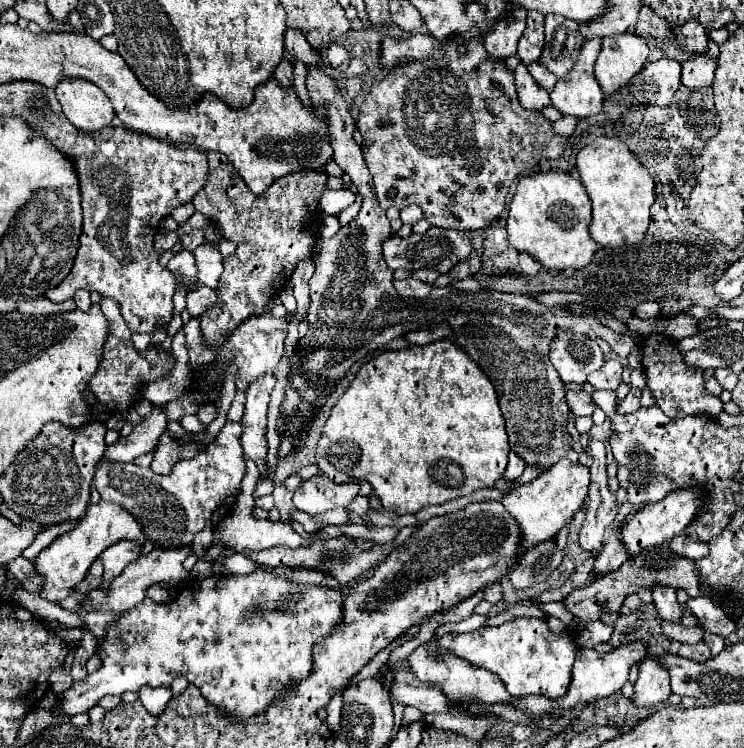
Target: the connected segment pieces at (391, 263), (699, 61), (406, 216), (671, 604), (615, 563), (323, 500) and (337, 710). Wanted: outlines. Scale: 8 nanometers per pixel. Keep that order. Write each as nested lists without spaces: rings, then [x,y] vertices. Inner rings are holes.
[[[429,228],[425,234],[411,234],[407,238],[391,236],[387,242],[383,242],[383,256],[391,270],[403,268],[403,270],[419,270],[419,268],[431,268],[439,274],[447,274],[453,266],[459,262],[467,262],[469,256],[475,252],[471,242],[471,230],[449,230],[449,228]]]
[[[709,54],[691,56],[681,66],[683,66],[681,82],[687,88],[705,88],[705,86],[713,84],[713,76],[715,76],[715,68],[717,68],[717,60],[713,56],[709,56]]]
[[[407,206],[407,208],[403,208],[403,210],[401,210],[401,220],[403,220],[403,224],[415,224],[415,222],[419,222],[421,218],[423,218],[421,208]]]
[[[655,584],[651,588],[651,592],[653,592],[653,604],[655,604],[659,616],[665,618],[665,620],[671,620],[671,622],[679,622],[683,610],[681,610],[681,604],[677,602],[675,588],[667,588],[663,584]]]
[[[615,528],[615,532],[609,536],[609,540],[607,540],[605,546],[603,546],[603,550],[599,552],[599,558],[595,560],[593,578],[605,576],[605,574],[613,572],[613,570],[619,568],[627,558],[629,558],[629,556],[627,556],[627,552],[623,552],[623,544],[619,544],[619,528]]]
[[[319,472],[317,476],[301,482],[301,486],[293,494],[293,504],[301,512],[317,516],[339,506],[347,508],[359,494],[359,488],[359,482],[337,484],[329,480],[327,474]]]
[[[337,692],[331,702],[327,704],[327,728],[331,732],[339,732],[339,722],[341,722],[341,706],[343,706],[343,698],[341,698],[341,692]]]

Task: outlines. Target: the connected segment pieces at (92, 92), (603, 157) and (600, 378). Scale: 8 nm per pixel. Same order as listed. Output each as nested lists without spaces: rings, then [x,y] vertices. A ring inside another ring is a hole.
[[[63,80],[55,88],[67,120],[85,132],[99,132],[111,126],[115,110],[107,96],[93,82]]]
[[[597,138],[593,144],[585,146],[577,154],[577,170],[581,174],[581,182],[593,202],[593,222],[591,222],[591,238],[609,248],[639,244],[641,236],[649,228],[651,214],[649,208],[655,202],[655,184],[653,176],[639,164],[639,160],[631,154],[631,150],[617,138]]]
[[[609,358],[603,362],[599,370],[589,374],[587,382],[597,390],[617,390],[617,386],[621,384],[621,372],[623,372],[623,366],[617,360]]]

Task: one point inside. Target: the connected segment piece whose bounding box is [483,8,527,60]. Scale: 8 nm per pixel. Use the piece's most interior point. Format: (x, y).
(501, 42)

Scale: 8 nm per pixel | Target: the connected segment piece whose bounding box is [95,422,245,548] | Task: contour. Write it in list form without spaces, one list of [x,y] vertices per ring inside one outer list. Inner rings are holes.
[[[227,422],[223,426],[221,434],[211,444],[201,448],[197,452],[197,456],[193,456],[193,458],[177,460],[171,466],[169,474],[157,474],[151,468],[143,468],[133,462],[99,464],[97,472],[95,472],[95,488],[103,500],[121,504],[127,512],[131,512],[135,516],[135,520],[141,524],[145,538],[151,540],[155,544],[155,548],[185,548],[193,542],[193,538],[205,526],[223,520],[223,516],[227,516],[227,512],[231,510],[231,506],[239,494],[239,486],[245,476],[245,460],[243,460],[243,450],[239,444],[239,432],[241,432],[239,422],[233,422],[233,424]]]

